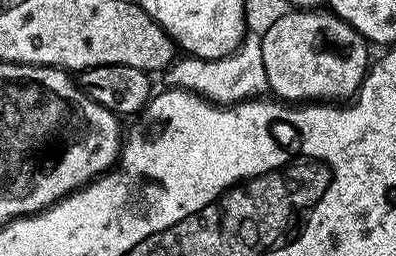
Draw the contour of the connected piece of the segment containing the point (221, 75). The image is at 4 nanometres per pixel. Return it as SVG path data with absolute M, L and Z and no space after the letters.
M258 32L247 33L236 48L236 52L216 60L204 60L189 56L175 57L174 61L161 71L160 78L162 78L161 85L163 87L199 94L207 102L219 106L234 106L237 102L249 102L257 99L259 96L265 95L268 90L268 76L264 76L262 35Z

